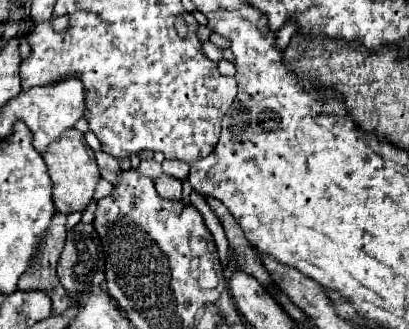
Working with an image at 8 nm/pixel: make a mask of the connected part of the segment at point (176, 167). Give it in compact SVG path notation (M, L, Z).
M164 159L162 161L162 171L166 175L180 179L180 181L188 179L188 169L190 169L190 165L186 165L184 161L178 161L178 159Z

